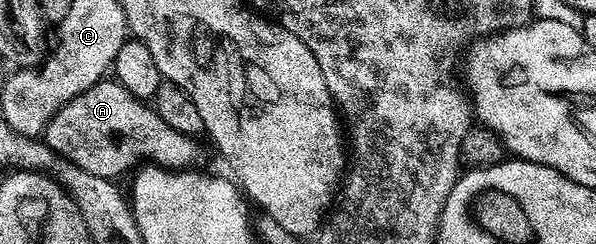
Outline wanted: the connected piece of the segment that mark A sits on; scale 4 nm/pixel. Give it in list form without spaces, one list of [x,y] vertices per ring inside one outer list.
[[[101,79],[93,87],[76,95],[70,103],[64,104],[48,121],[42,139],[63,160],[71,162],[72,165],[78,166],[80,170],[84,170],[88,174],[98,175],[99,178],[108,180],[119,178],[118,175],[126,172],[129,168],[130,171],[144,158],[148,158],[164,168],[186,169],[193,166],[190,164],[200,155],[200,149],[195,144],[197,142],[191,136],[183,135],[172,129],[165,121],[162,121],[153,106],[130,95],[114,79]]]

